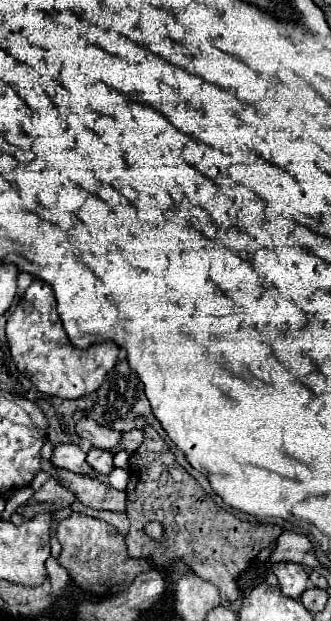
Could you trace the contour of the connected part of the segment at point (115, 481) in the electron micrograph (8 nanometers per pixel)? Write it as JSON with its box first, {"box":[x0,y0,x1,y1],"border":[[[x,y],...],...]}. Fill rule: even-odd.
{"box":[109,467,129,491],"border":[[[115,467],[115,469],[109,473],[109,485],[111,485],[111,487],[115,487],[115,489],[119,489],[119,491],[125,491],[127,483],[129,483],[129,471],[127,471],[127,469]]]}

